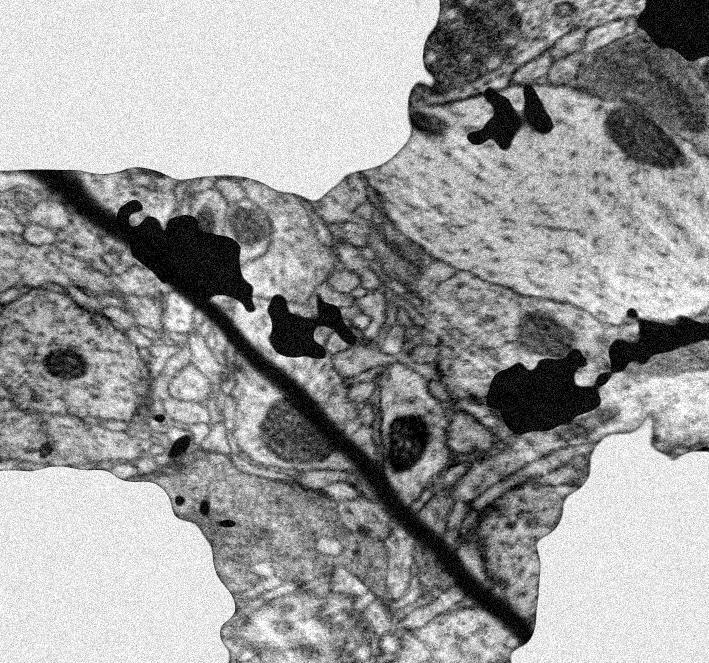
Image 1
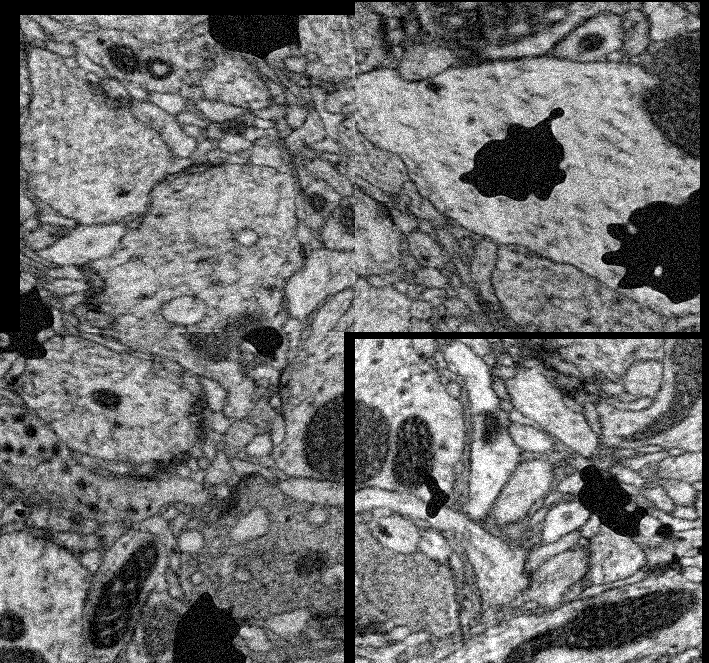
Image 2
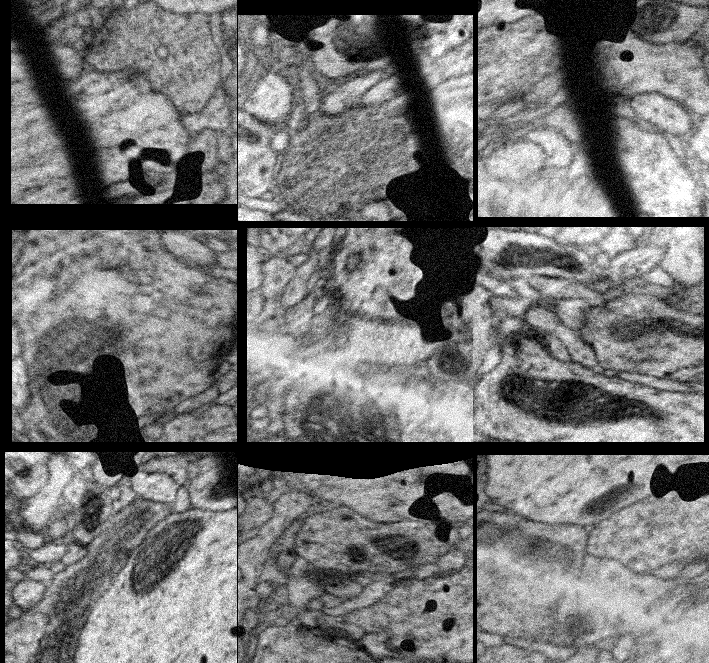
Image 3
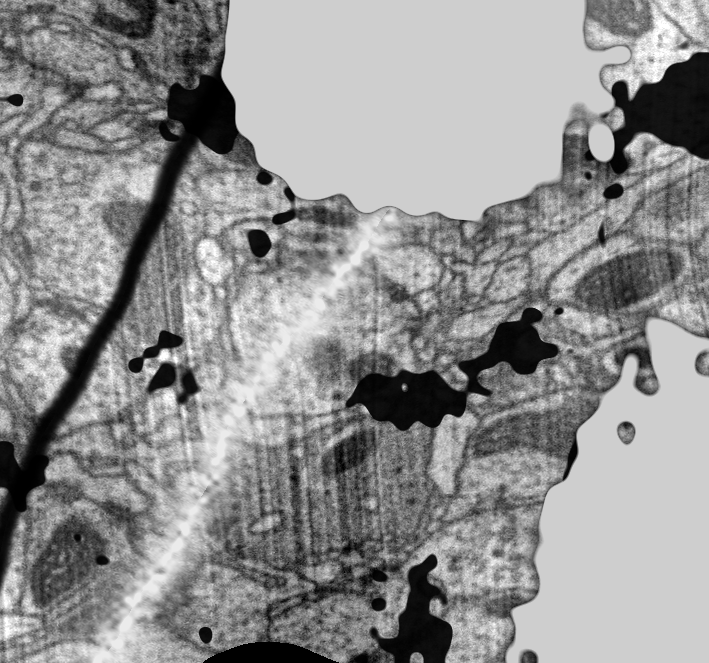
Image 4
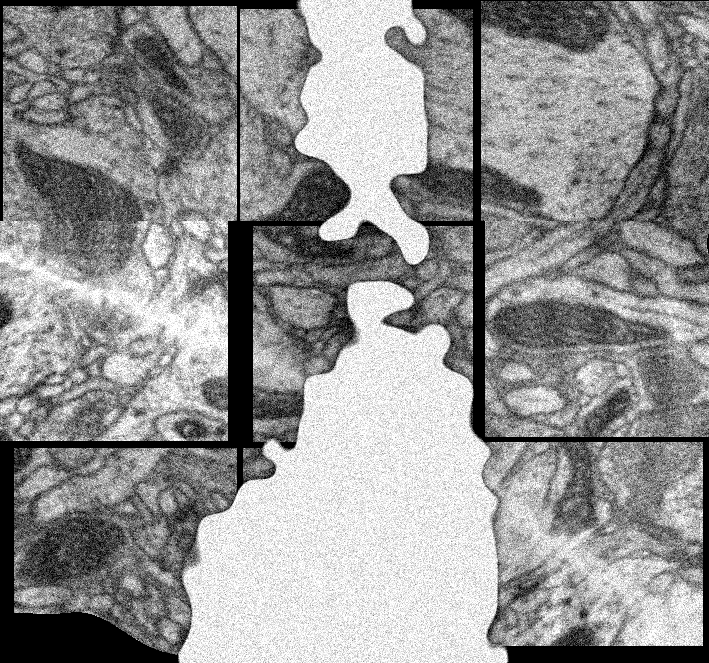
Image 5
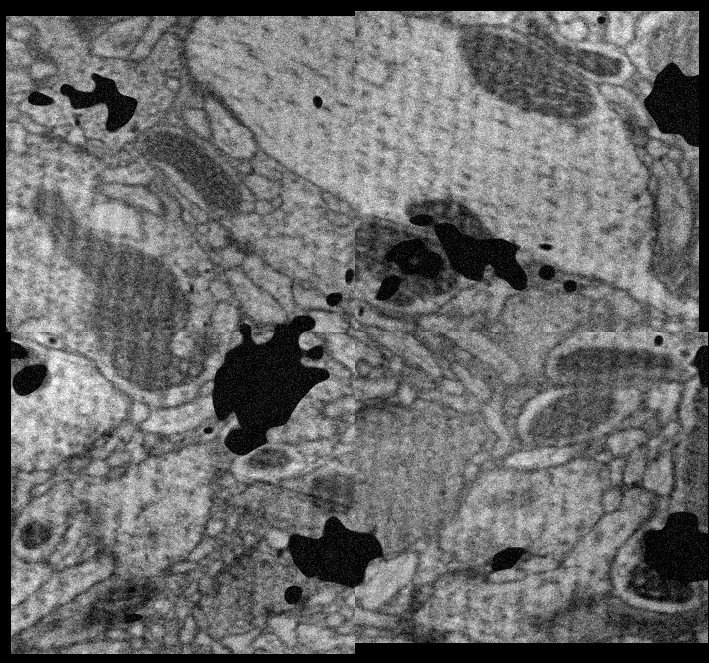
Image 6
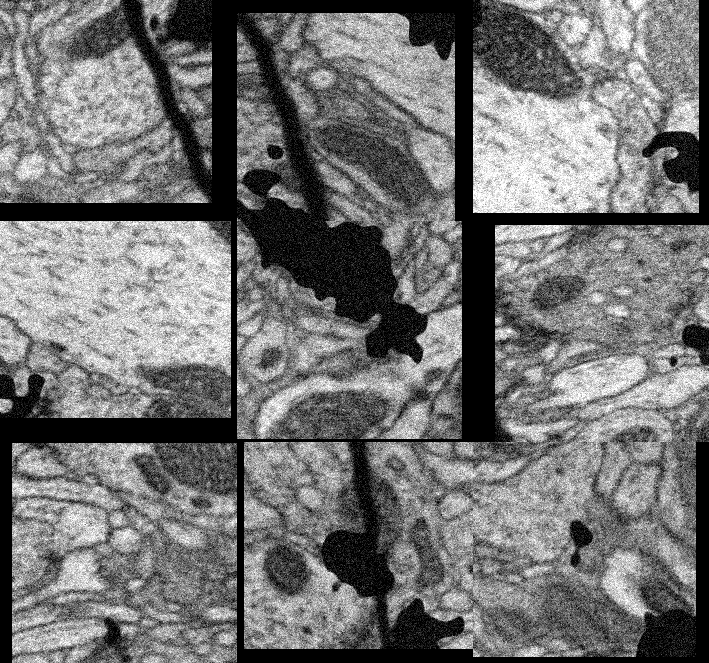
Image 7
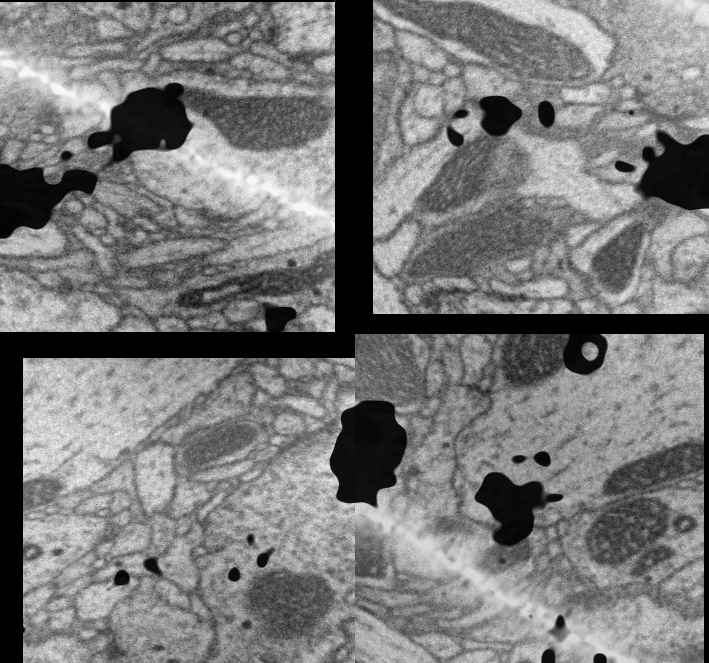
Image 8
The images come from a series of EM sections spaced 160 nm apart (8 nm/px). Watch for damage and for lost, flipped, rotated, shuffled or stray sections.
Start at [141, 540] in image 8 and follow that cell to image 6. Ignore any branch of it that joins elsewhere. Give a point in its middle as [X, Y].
[279, 286]

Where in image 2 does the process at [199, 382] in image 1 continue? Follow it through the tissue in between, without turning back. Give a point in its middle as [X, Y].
[181, 255]

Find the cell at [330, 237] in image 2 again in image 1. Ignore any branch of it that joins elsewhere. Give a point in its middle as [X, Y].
[247, 232]

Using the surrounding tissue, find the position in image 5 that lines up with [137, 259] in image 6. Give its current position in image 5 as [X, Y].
[96, 181]

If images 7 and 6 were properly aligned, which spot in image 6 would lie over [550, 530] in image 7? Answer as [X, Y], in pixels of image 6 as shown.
[562, 527]

